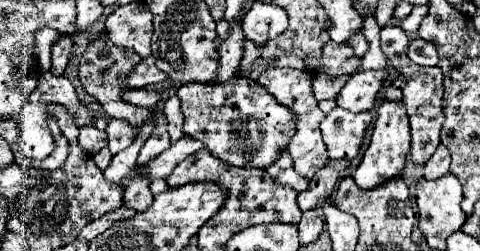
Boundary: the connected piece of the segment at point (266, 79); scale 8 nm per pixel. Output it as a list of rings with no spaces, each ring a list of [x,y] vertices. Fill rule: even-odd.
[[[268,68],[258,76],[258,84],[262,84],[268,94],[272,94],[280,104],[292,108],[298,114],[298,138],[292,138],[292,142],[288,144],[288,152],[294,160],[294,168],[306,176],[308,180],[312,180],[312,176],[316,174],[316,170],[320,170],[324,164],[328,164],[328,154],[326,154],[326,146],[320,134],[320,122],[324,120],[324,112],[318,108],[318,102],[312,94],[312,76],[304,70],[296,70],[296,68]]]

